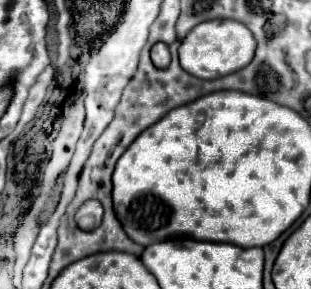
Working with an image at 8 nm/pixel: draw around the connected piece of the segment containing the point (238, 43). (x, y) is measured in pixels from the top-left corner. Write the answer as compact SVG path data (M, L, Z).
M210 20L210 22L200 22L196 28L192 28L192 32L188 32L188 36L182 40L178 52L180 52L180 66L188 74L202 80L214 80L248 66L250 60L254 58L254 50L256 50L256 40L242 22Z

